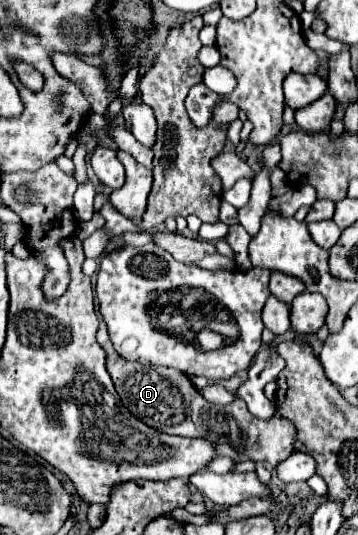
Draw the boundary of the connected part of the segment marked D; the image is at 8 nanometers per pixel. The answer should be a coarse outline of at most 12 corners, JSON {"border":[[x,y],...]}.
{"border":[[96,337],[124,407],[168,435],[276,467],[296,429],[242,399],[218,407],[182,371],[122,359]]}

